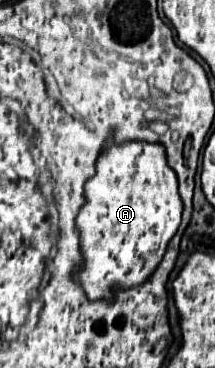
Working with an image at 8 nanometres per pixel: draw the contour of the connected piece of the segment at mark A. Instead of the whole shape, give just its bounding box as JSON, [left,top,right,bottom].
[76,140,180,300]

